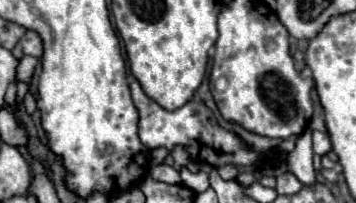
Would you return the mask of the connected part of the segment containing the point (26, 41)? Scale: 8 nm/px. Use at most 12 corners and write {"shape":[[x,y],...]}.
{"shape":[[28,31],[20,43],[26,55],[42,57],[42,39]]}

